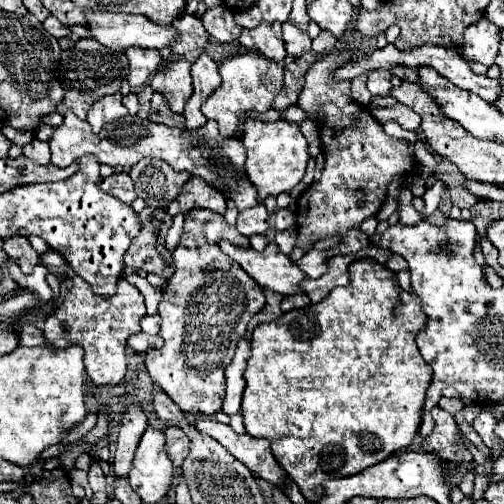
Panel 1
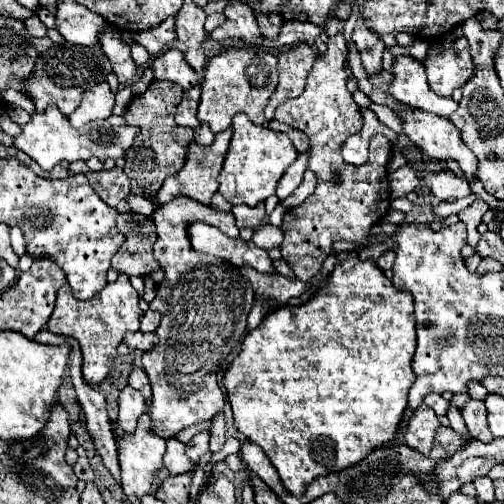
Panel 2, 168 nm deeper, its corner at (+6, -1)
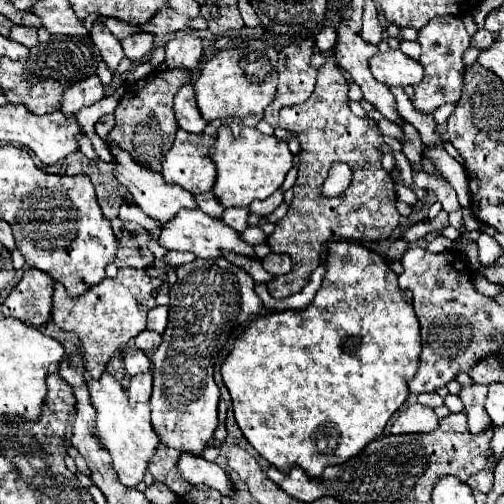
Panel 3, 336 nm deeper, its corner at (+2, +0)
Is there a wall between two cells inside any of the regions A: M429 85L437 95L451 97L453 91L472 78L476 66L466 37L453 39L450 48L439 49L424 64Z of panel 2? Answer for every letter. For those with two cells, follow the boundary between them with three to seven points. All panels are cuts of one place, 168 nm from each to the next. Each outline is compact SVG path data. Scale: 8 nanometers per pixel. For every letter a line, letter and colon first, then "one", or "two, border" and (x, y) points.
A: one

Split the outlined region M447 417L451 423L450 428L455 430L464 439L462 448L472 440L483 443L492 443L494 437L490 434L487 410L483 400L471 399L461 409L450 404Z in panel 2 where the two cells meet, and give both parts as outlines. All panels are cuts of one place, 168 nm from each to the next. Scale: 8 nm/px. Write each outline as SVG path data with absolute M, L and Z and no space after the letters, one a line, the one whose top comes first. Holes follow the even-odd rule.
M471 399L460 410L472 440L492 443L494 437L490 434L485 402L483 400L476 401Z
M450 404L449 410L447 411L447 417L451 423L450 428L455 430L455 432L465 441L462 448L467 447L467 444L472 441L472 437L465 425L464 419L461 415L461 410L454 407L453 404Z

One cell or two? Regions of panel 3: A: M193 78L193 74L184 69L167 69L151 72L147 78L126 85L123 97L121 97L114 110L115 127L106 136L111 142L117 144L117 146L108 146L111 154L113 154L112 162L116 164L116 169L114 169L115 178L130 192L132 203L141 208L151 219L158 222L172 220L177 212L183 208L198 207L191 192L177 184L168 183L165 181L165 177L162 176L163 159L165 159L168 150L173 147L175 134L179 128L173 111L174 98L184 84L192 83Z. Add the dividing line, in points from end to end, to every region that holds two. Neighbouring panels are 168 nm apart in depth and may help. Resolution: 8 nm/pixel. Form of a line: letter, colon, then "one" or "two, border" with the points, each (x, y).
A: two, border (117, 146), (125, 149), (146, 167), (161, 172)

